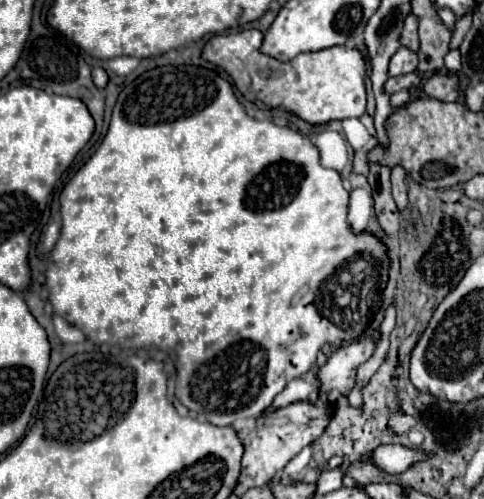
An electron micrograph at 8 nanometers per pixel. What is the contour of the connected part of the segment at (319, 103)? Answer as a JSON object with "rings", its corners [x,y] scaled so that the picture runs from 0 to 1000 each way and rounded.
{"rings":[[[533,58],[442,70],[421,90],[417,118],[459,134],[517,206],[541,218],[599,222],[640,251],[744,234],[756,222],[756,126],[744,102],[715,94],[678,94],[653,106],[620,106],[603,122],[579,126],[574,118],[537,106],[537,90],[541,66]]]}

